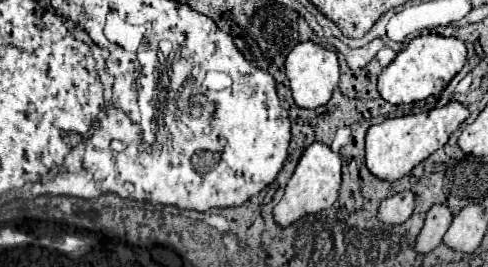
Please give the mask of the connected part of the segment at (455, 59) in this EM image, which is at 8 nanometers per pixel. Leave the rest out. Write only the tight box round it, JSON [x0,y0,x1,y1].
[377,33,467,105]

